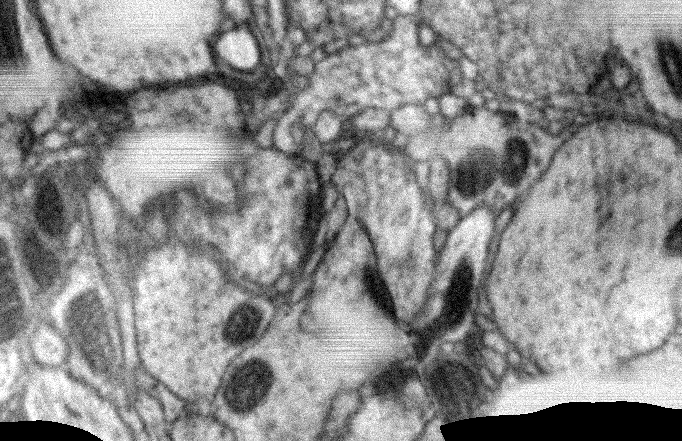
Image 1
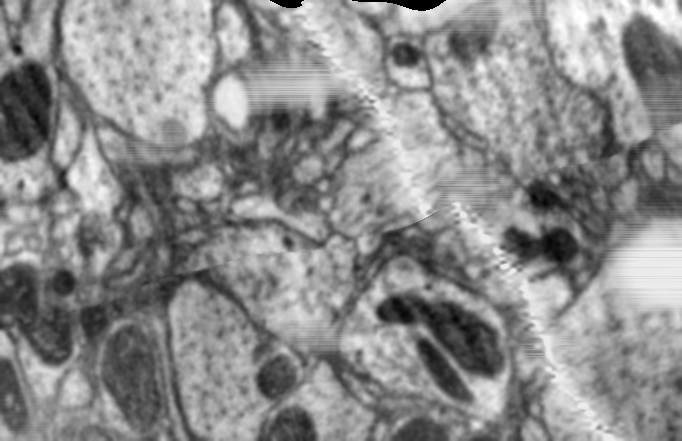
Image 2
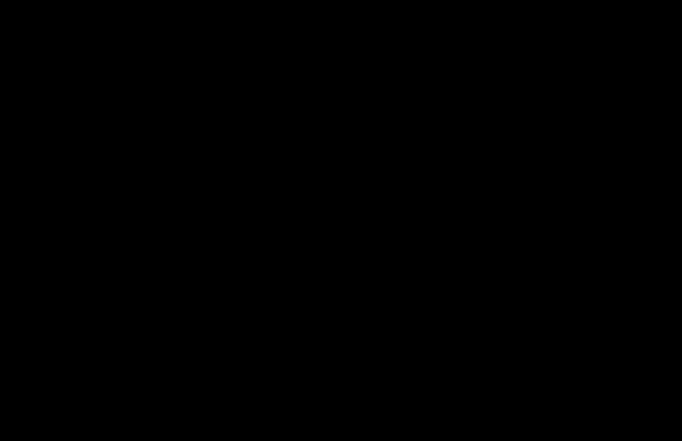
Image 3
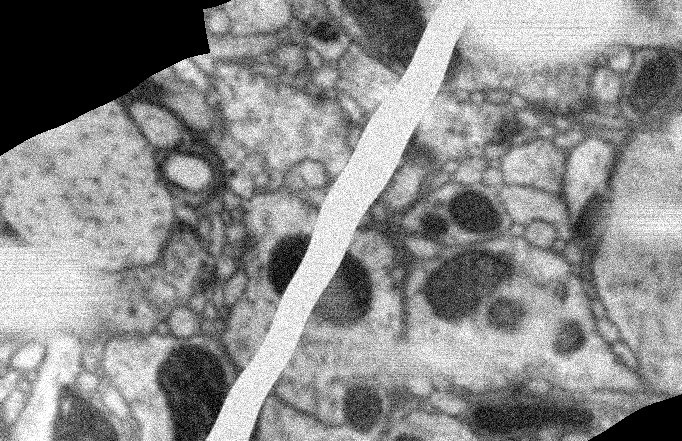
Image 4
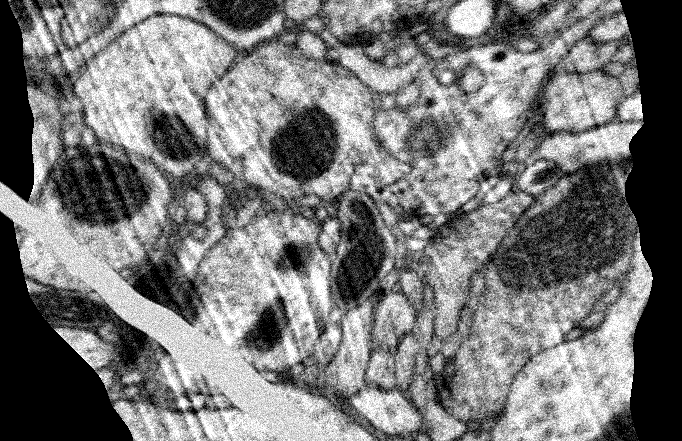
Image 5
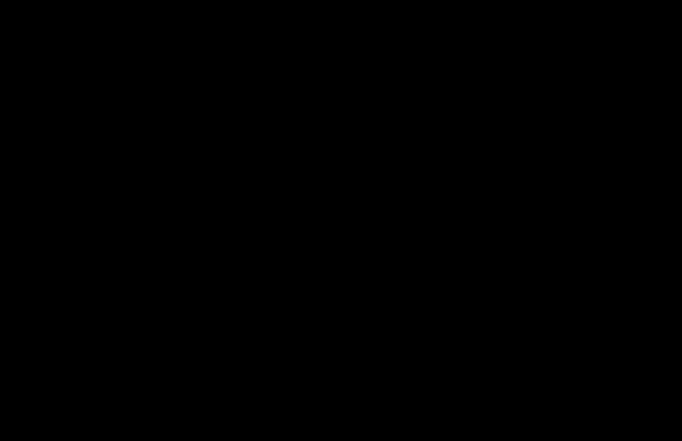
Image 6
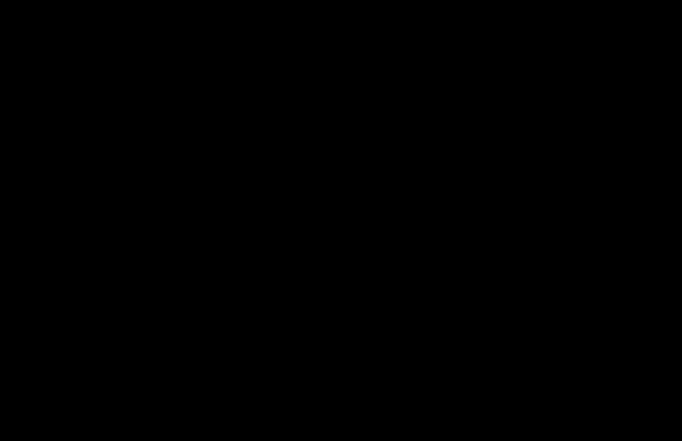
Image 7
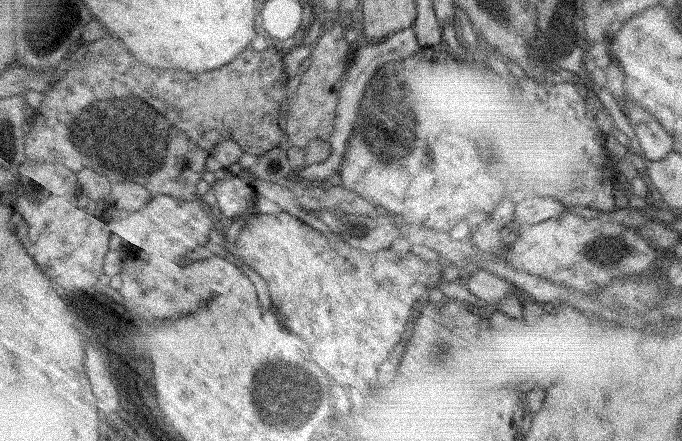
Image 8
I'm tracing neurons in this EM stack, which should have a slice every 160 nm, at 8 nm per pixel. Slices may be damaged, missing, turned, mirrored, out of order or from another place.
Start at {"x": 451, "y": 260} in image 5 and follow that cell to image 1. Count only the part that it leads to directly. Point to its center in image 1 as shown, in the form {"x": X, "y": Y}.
{"x": 383, "y": 76}

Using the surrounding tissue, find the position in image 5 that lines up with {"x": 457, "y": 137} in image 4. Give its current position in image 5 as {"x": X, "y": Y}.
{"x": 435, "y": 250}

